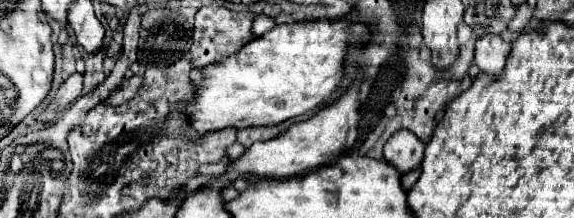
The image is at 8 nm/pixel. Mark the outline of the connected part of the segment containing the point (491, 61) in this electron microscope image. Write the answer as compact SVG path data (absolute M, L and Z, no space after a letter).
M486 34L486 36L476 40L474 64L484 74L500 74L510 50L512 50L512 44L506 42L502 36Z

